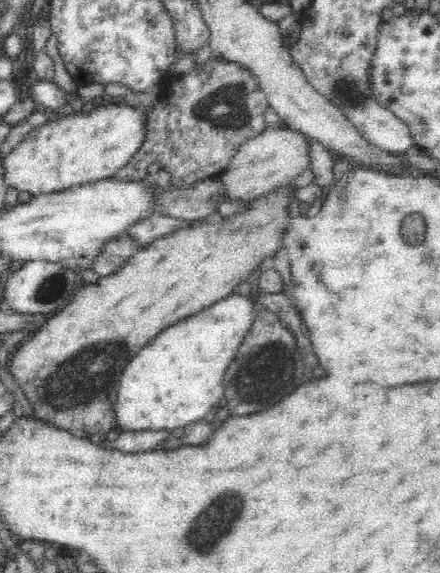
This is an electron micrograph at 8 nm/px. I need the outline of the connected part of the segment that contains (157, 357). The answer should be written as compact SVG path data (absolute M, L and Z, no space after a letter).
M230 293L201 311L163 328L130 357L126 361L128 364L121 370L114 402L118 426L123 431L172 429L179 433L186 425L203 420L212 406L224 396L224 375L243 343L244 336L256 322L256 310L252 294Z

